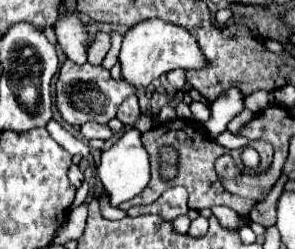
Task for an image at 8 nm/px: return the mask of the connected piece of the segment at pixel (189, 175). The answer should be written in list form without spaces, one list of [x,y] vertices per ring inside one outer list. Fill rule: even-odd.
[[[174,119],[174,121],[160,123],[160,125],[152,127],[150,131],[142,133],[142,145],[144,145],[144,149],[146,149],[148,155],[150,155],[150,167],[152,167],[150,183],[146,185],[146,189],[144,189],[138,197],[122,203],[120,209],[126,211],[126,209],[130,209],[132,205],[152,203],[152,201],[156,201],[156,199],[168,189],[168,185],[182,185],[182,187],[186,187],[186,189],[188,189],[188,195],[190,195],[190,197],[188,197],[188,207],[190,207],[190,209],[198,209],[198,211],[202,211],[202,209],[206,209],[206,207],[210,209],[210,207],[214,207],[214,205],[226,205],[226,207],[234,209],[234,211],[240,213],[240,215],[248,215],[248,213],[252,211],[252,207],[256,205],[254,199],[232,197],[230,193],[226,193],[226,191],[222,189],[222,183],[218,181],[218,175],[216,175],[216,171],[214,171],[214,161],[216,161],[220,155],[224,155],[226,149],[220,147],[220,145],[216,145],[216,141],[212,141],[212,139],[206,135],[206,129],[204,129],[202,123],[198,123],[198,121],[194,121],[194,119]],[[162,145],[172,145],[172,147],[176,147],[178,153],[180,153],[180,163],[178,163],[178,165],[180,165],[180,173],[178,173],[178,177],[172,179],[172,181],[162,181],[160,175],[158,175],[158,149],[160,149]]]

